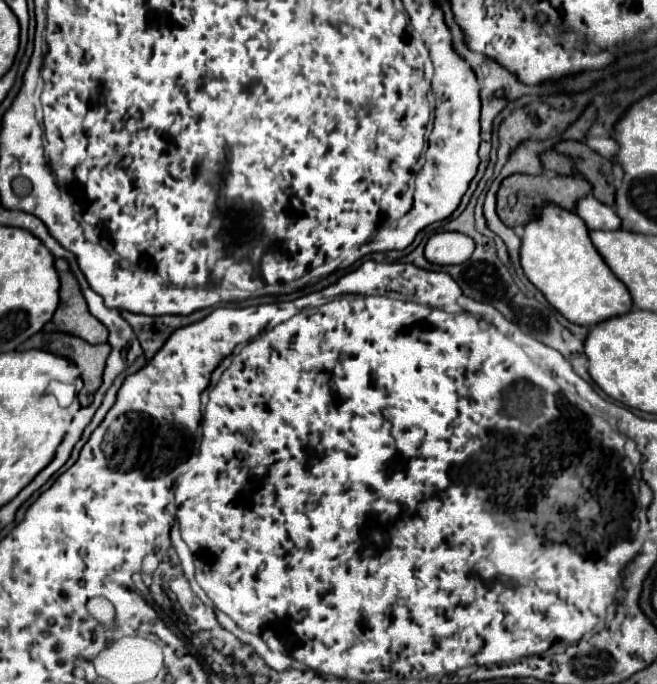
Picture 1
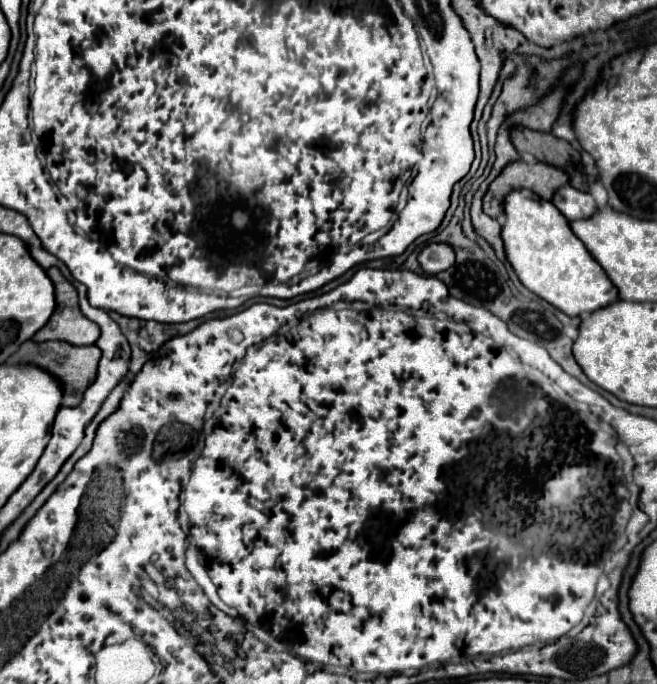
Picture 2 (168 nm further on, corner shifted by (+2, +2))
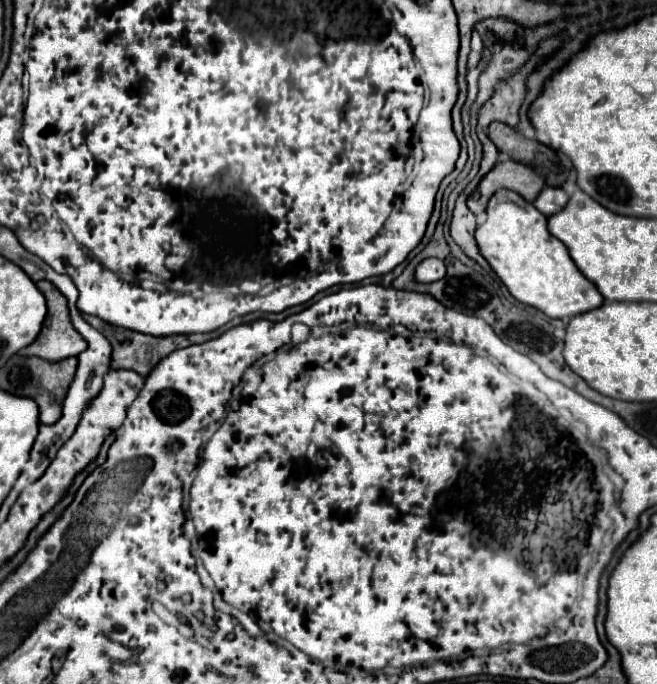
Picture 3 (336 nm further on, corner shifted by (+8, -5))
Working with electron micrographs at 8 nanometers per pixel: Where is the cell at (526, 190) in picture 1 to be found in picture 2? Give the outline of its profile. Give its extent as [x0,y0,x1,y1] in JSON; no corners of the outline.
[482,162,568,218]

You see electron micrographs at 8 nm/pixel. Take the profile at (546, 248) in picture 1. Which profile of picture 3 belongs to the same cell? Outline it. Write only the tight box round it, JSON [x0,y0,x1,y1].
[476,189,604,321]

